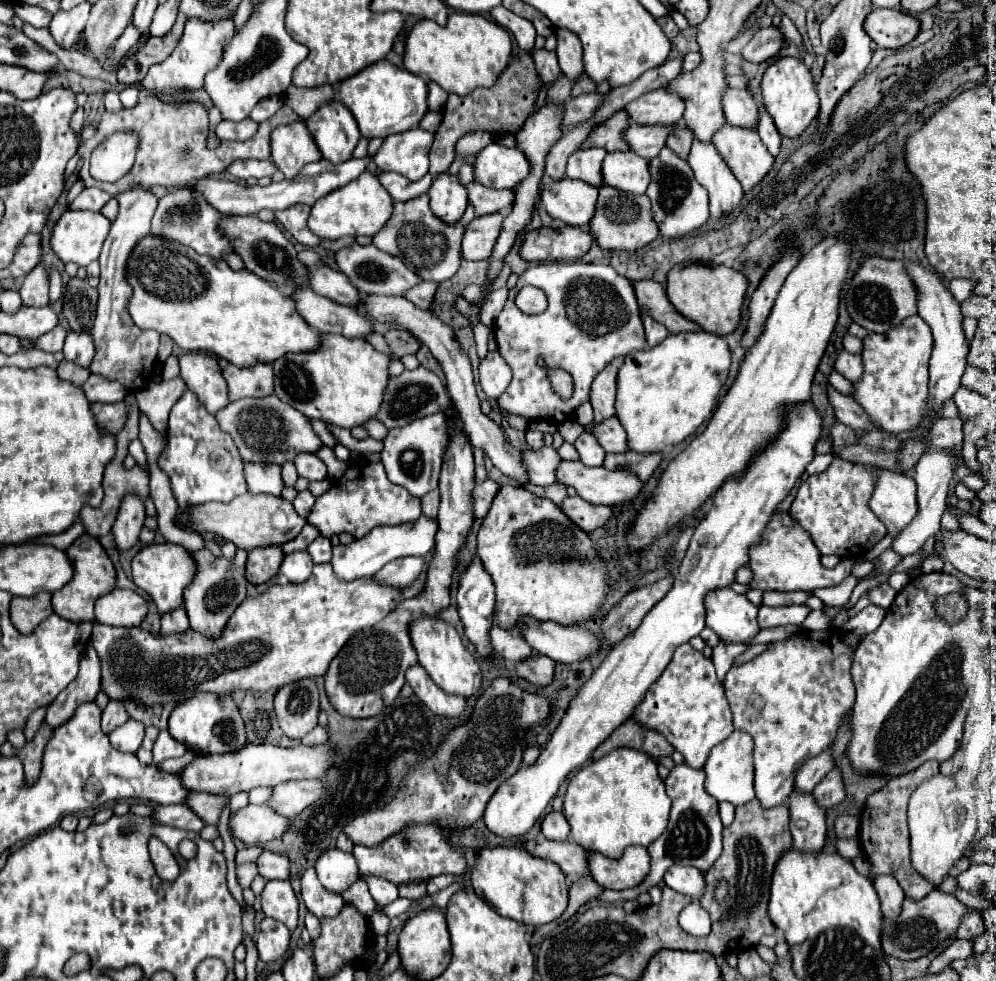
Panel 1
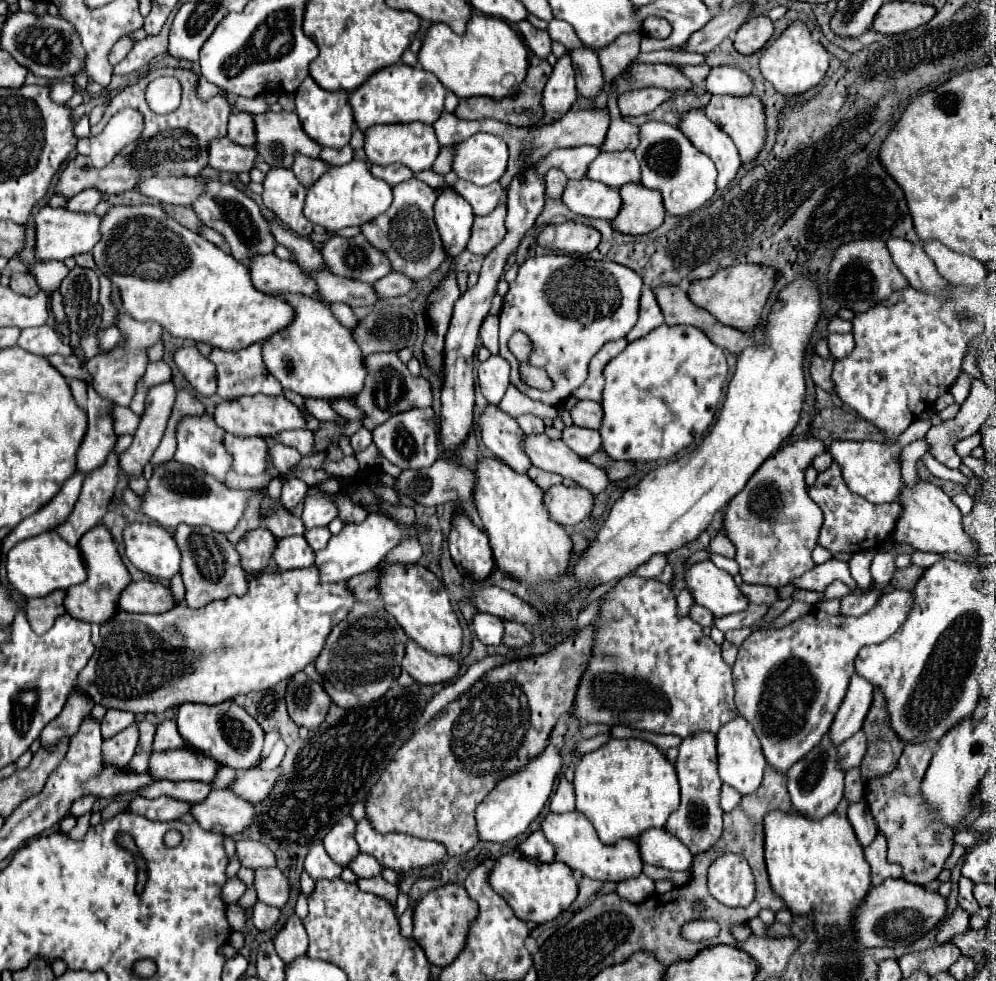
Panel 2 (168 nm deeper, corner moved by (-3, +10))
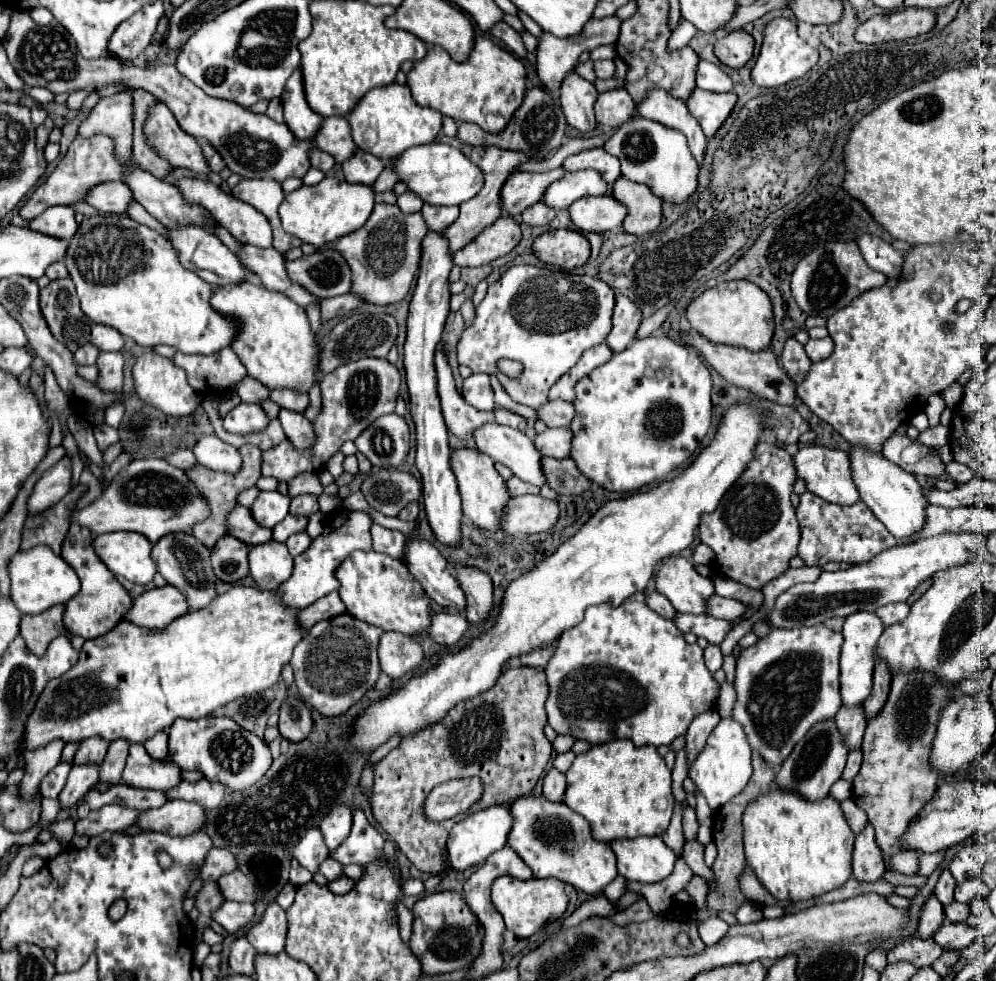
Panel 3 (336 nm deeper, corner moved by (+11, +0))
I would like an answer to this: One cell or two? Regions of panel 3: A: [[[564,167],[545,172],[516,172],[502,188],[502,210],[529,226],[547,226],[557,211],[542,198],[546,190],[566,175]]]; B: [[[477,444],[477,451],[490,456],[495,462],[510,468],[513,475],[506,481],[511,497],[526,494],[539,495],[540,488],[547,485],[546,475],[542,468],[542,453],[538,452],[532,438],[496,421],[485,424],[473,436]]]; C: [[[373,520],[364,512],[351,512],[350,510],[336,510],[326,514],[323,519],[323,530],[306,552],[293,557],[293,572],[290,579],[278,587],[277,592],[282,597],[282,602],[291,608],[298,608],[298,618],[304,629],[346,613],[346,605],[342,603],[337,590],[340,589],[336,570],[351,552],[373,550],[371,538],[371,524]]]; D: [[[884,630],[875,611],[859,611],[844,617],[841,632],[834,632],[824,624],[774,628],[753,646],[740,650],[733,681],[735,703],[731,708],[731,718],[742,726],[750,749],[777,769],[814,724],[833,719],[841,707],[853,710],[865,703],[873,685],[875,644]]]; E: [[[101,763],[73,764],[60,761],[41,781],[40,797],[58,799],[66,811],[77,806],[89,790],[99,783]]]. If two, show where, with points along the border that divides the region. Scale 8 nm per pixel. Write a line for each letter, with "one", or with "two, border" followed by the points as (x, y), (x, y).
A: two, border (541, 200), (539, 199), (532, 203), (519, 218)
B: two, border (513, 475), (517, 475), (524, 481), (540, 487)
C: two, border (336, 591), (330, 591), (299, 611)
D: two, border (841, 632), (843, 641), (838, 660), (838, 694), (842, 706)
E: two, border (73, 764), (65, 781), (57, 798)

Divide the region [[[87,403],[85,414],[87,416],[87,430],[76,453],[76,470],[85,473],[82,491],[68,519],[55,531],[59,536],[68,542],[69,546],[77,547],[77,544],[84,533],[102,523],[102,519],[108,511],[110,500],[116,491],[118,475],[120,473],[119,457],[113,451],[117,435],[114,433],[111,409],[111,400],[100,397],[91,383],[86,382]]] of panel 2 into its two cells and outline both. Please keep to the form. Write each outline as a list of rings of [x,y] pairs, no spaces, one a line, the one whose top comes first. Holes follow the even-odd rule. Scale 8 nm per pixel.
[[[86,382],[87,430],[76,453],[76,470],[87,473],[100,469],[112,453],[117,435],[114,433],[111,400],[100,397],[91,383]]]
[[[115,451],[100,469],[85,473],[82,491],[74,509],[68,519],[55,529],[69,546],[77,547],[84,533],[102,523],[116,491],[119,473],[119,457]]]

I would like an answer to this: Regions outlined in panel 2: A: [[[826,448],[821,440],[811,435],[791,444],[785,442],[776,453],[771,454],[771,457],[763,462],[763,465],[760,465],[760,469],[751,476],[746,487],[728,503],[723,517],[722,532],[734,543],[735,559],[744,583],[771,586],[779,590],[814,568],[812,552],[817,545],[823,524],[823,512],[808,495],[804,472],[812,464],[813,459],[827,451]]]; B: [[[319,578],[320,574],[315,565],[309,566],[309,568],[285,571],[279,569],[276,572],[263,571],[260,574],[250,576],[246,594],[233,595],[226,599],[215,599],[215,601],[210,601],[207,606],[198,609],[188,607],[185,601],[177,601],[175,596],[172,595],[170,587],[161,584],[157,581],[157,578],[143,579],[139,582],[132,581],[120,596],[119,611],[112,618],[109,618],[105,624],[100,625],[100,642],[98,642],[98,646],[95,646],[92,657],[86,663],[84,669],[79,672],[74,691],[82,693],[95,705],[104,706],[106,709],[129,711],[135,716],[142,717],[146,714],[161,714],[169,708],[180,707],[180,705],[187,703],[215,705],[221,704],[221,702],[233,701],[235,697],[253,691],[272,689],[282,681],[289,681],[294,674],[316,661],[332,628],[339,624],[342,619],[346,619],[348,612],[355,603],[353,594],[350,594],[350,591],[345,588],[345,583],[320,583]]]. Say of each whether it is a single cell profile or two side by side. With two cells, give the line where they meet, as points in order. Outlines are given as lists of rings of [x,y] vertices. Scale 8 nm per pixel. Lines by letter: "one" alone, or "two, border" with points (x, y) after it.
A: one
B: two, border (180, 602), (168, 611), (156, 614), (119, 611)

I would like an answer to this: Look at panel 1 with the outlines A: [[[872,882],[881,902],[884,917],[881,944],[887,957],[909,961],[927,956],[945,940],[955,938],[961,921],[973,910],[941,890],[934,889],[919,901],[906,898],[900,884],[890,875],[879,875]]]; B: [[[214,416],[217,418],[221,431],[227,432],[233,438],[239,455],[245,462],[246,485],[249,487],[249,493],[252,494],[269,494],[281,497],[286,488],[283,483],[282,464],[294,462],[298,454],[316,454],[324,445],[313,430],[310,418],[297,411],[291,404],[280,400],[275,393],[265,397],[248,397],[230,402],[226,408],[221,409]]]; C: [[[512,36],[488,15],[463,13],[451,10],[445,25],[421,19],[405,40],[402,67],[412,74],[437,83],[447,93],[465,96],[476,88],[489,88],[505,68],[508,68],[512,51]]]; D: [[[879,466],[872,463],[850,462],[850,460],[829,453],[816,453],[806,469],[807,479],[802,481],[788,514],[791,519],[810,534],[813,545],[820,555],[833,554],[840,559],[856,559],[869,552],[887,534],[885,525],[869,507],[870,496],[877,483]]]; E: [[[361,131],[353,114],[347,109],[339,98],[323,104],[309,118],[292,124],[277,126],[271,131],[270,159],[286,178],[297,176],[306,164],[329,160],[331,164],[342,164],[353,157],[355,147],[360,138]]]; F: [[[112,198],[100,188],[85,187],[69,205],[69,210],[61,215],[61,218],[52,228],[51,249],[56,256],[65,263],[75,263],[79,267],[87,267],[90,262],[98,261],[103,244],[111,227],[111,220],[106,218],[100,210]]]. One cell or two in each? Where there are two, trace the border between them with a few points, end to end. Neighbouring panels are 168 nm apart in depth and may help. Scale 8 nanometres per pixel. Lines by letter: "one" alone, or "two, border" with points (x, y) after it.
A: two, border (905, 897), (901, 903), (901, 911), (896, 918), (894, 920), (884, 920)
B: two, border (245, 463), (270, 462), (281, 466)
C: one
D: two, border (836, 456), (823, 471), (807, 475)
E: two, border (304, 121), (314, 140), (322, 158)
F: two, border (70, 209), (88, 209), (99, 212)

